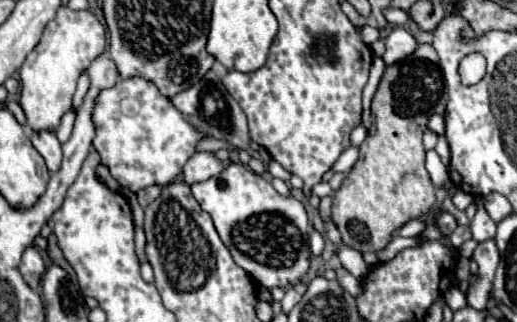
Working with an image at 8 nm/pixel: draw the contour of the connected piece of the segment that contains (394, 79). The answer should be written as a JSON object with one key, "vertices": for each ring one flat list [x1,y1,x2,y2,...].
{"vertices":[[418,45,418,49,410,57,386,67,380,87,372,99,372,127,368,131,368,137,360,145,360,159,350,169,340,189,334,193,332,219,342,235,342,241,348,247,360,253,380,251,390,243,394,231,398,231,410,219,428,213,436,203,436,189,425,167,426,151,422,145,422,133,428,119,434,113,442,113,440,105,444,105,444,75,440,69,440,59,432,45]]}

